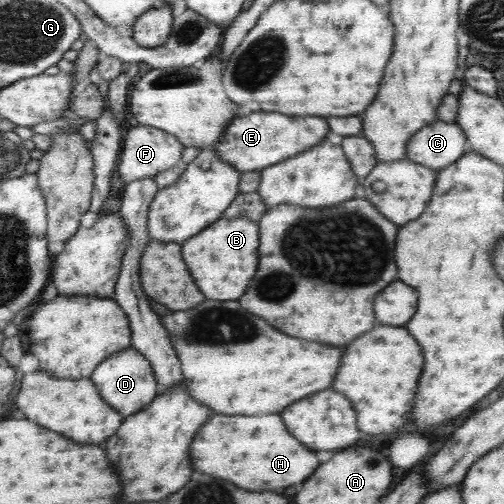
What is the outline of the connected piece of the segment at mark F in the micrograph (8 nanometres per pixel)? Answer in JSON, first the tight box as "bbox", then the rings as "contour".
{"bbox":[118,124,186,185],"contour":[[[138,124],[126,133],[120,156],[122,162],[118,164],[118,174],[126,185],[134,180],[149,180],[181,163],[185,148],[186,146],[174,134],[154,126]]]}

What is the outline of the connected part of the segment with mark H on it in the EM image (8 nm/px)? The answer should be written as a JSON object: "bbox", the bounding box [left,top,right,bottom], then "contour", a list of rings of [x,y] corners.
{"bbox":[191,414,319,492],"contour":[[[217,414],[217,416],[211,416],[211,422],[207,422],[203,430],[199,430],[199,438],[195,438],[191,454],[195,458],[193,460],[195,472],[209,474],[213,478],[223,478],[227,482],[235,482],[235,486],[243,486],[243,490],[255,490],[255,492],[297,484],[305,480],[319,464],[311,450],[303,448],[293,436],[287,434],[277,414],[263,414],[263,416],[221,416]]]}

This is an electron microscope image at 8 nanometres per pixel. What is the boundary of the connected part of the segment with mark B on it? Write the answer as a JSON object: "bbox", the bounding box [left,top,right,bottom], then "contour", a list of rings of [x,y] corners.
{"bbox":[183,216,258,300],"contour":[[[221,216],[201,232],[203,234],[197,233],[195,238],[183,244],[183,256],[187,258],[187,266],[191,266],[191,274],[195,274],[195,282],[199,282],[199,290],[203,290],[209,300],[237,300],[257,270],[258,223]]]}

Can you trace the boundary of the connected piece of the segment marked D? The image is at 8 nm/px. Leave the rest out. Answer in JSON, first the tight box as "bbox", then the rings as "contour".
{"bbox":[90,346,160,418],"contour":[[[134,346],[115,353],[98,368],[90,378],[97,384],[102,397],[125,418],[145,410],[159,395],[160,387],[152,362]]]}

